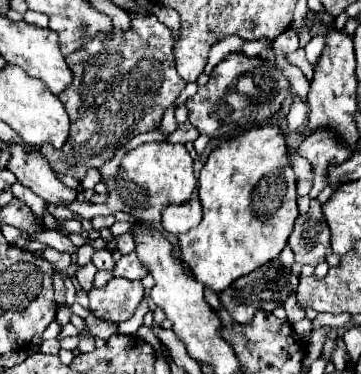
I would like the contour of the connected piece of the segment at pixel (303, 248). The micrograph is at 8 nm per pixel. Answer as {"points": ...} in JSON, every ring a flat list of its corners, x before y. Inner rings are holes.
{"points":[[318,199,310,201,308,213,298,215,288,245,296,255,296,263,302,265,318,265,332,253,330,227]]}

